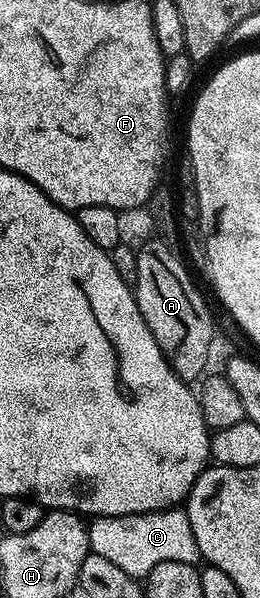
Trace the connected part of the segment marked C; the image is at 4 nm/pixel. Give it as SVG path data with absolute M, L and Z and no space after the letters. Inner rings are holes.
M181 507L131 516L95 516L89 521L86 533L91 552L110 559L120 570L139 578L145 578L152 566L160 566L160 562L197 565L200 560L192 526Z

